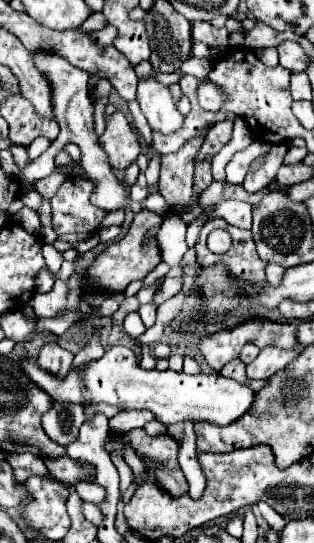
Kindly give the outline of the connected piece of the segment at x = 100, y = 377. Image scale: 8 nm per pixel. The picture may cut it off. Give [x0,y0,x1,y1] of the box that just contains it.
[19,346,255,426]

